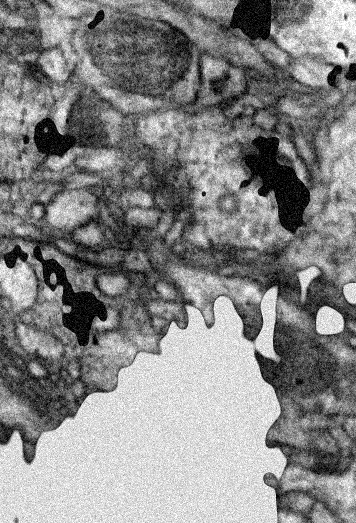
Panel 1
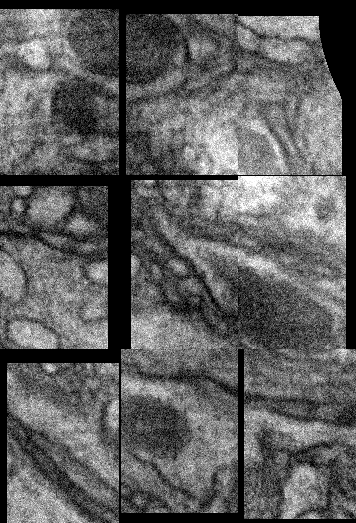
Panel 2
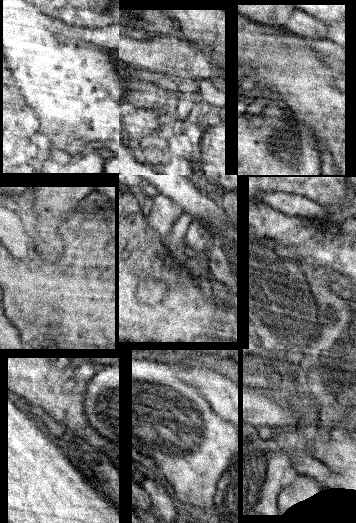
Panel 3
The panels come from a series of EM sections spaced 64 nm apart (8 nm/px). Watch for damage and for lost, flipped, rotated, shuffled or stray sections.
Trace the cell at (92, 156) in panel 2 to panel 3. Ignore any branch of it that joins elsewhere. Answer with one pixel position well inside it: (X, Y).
(143, 124)

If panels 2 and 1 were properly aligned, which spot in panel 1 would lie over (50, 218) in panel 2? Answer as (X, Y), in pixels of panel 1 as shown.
(67, 227)

